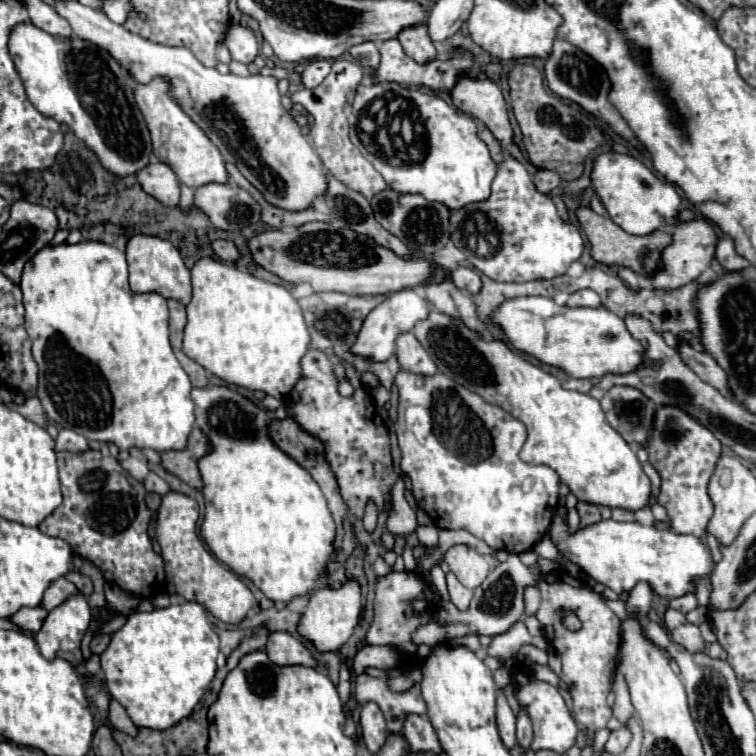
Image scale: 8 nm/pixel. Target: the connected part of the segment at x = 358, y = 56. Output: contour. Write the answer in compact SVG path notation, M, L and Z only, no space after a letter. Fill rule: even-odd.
M363 42L363 44L357 44L355 48L349 50L349 54L363 66L363 68L377 68L379 62L381 62L381 54L375 46L375 42Z

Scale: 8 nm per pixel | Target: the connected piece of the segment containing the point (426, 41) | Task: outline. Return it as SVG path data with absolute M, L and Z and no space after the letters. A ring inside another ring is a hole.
M421 24L419 28L407 28L407 32L401 32L397 40L401 42L407 56L411 56L417 64L429 64L437 60L437 50L427 34L427 26Z

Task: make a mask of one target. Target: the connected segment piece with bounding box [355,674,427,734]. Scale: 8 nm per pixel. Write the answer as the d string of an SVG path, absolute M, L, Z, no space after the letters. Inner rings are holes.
M361 674L355 680L355 698L359 700L359 704L375 702L381 708L387 720L389 734L401 734L405 718L409 714L419 714L419 716L427 714L427 706L421 696L419 682L405 692L395 692L389 688L387 676L373 680L371 676Z

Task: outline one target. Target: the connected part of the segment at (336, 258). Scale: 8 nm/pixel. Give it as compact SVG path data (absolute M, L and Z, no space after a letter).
M309 222L293 232L265 230L247 242L255 264L273 272L285 282L307 282L315 292L345 292L353 296L367 294L391 294L399 288L421 286L431 276L431 264L427 260L403 260L391 250L375 244L367 236L353 234L349 230L333 230L325 222Z

